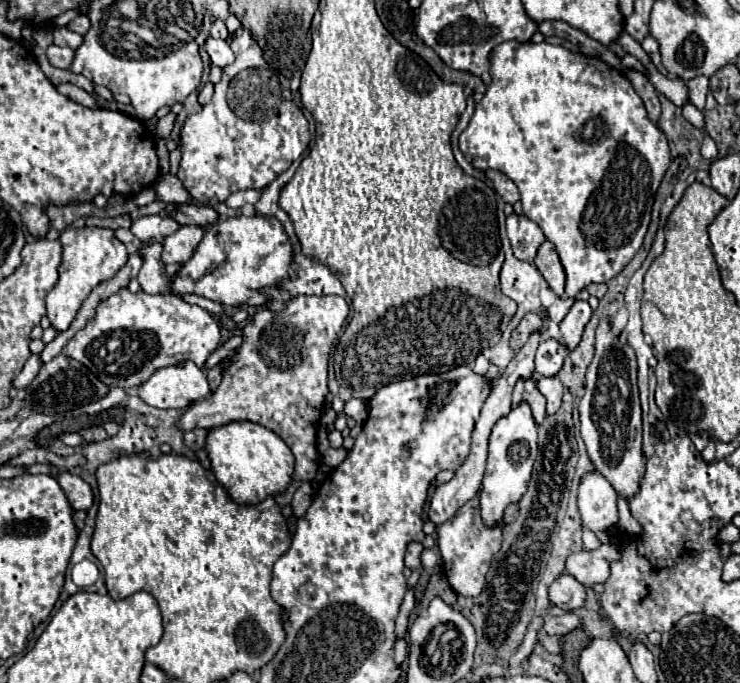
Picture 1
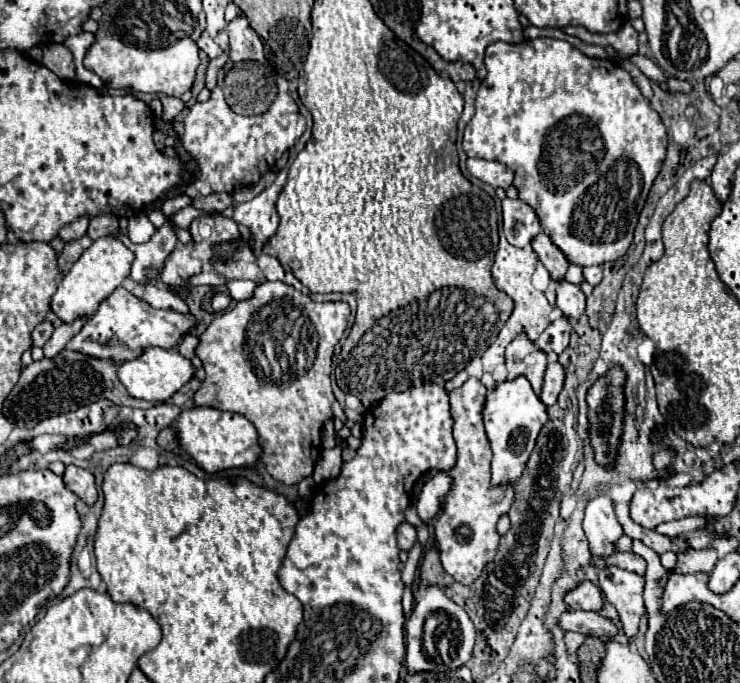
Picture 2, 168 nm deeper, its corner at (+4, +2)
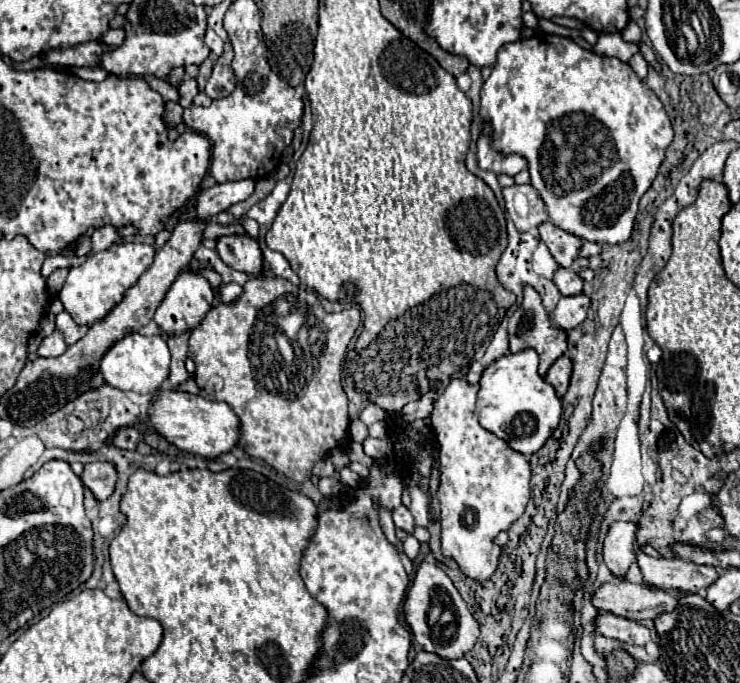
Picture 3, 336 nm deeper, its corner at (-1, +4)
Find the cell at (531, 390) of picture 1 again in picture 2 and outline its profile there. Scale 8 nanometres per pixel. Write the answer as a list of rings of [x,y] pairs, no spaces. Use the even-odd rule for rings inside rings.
[[[525,333],[517,335],[505,349],[505,359],[507,359],[507,379],[517,377],[519,373],[523,373],[535,393],[541,393],[541,383],[543,383],[543,375],[547,369],[547,353],[543,353],[531,339],[527,339]]]

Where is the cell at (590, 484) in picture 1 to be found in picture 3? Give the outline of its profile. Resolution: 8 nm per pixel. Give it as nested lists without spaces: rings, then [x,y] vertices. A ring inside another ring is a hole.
[[[610,523],[602,555],[612,575],[626,577],[628,569],[636,563],[636,523]]]

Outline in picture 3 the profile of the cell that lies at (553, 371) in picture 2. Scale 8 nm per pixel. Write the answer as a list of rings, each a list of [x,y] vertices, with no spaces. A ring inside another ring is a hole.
[[[562,355],[560,359],[554,361],[554,365],[548,369],[546,373],[546,381],[552,383],[552,387],[556,389],[556,395],[562,397],[568,389],[568,383],[570,383],[570,373],[572,373],[572,363],[566,355]]]

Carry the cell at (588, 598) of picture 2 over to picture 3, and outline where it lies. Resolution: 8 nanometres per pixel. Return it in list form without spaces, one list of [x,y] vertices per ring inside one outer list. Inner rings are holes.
[[[628,581],[604,583],[592,595],[592,605],[598,611],[614,613],[626,619],[656,619],[664,611],[676,607],[676,595],[670,591],[650,589],[646,585],[634,585]]]

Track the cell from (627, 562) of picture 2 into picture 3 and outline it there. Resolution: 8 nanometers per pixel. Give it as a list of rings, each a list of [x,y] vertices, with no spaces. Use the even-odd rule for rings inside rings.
[[[638,553],[638,565],[648,587],[660,589],[684,589],[690,593],[698,593],[716,581],[716,569],[710,565],[696,565],[684,561],[680,557],[658,559],[646,553]]]

